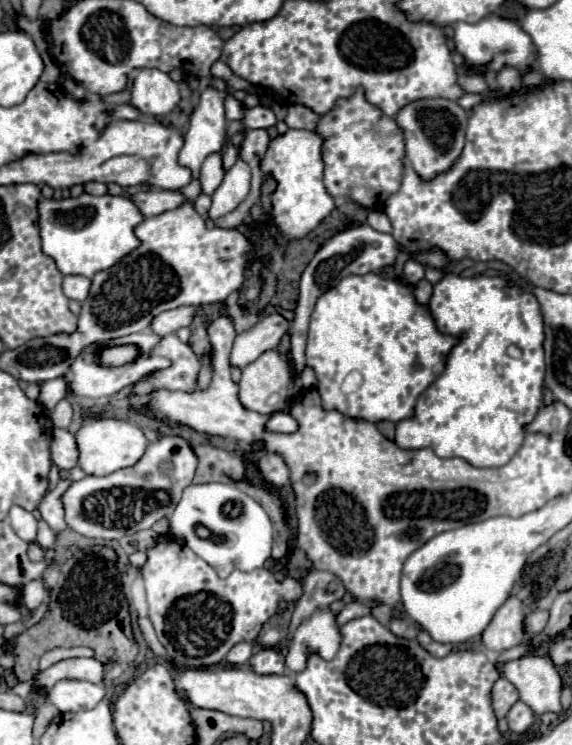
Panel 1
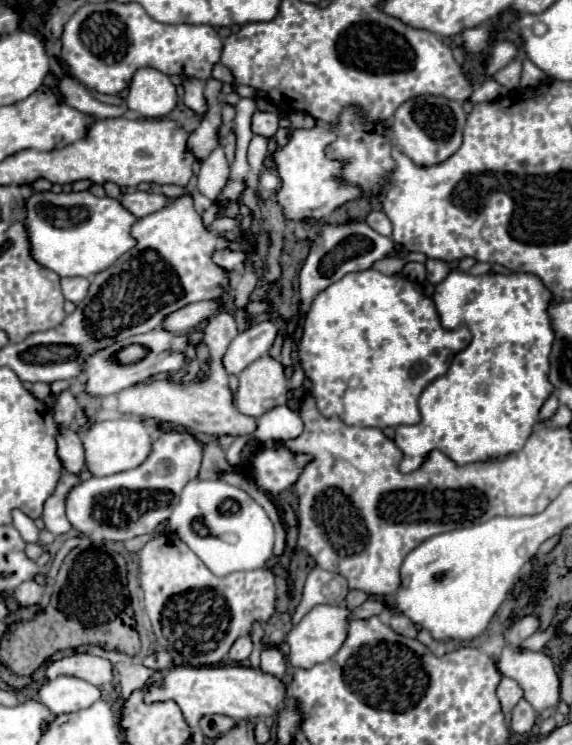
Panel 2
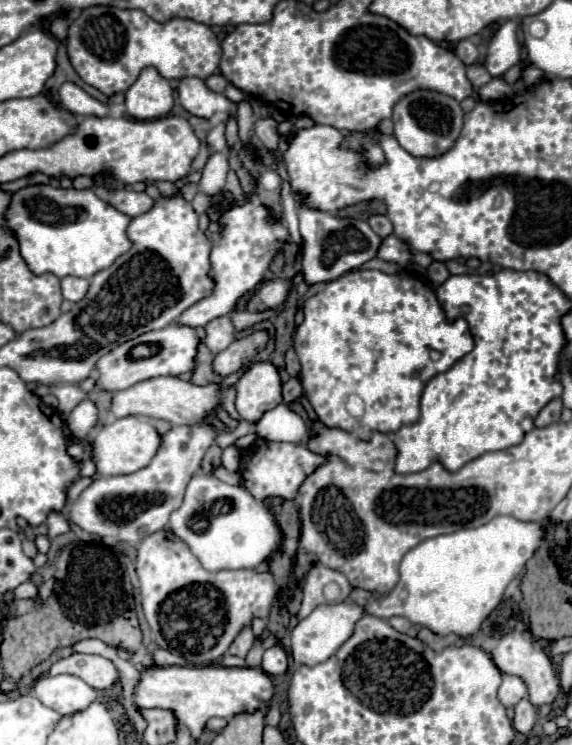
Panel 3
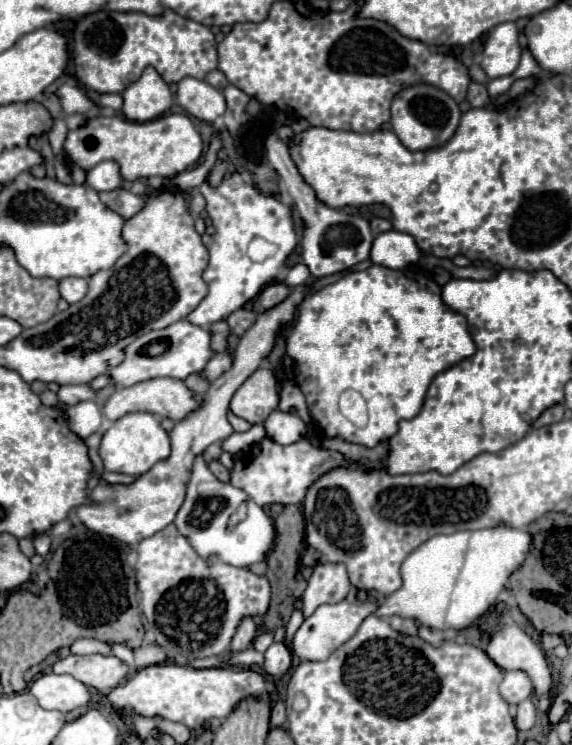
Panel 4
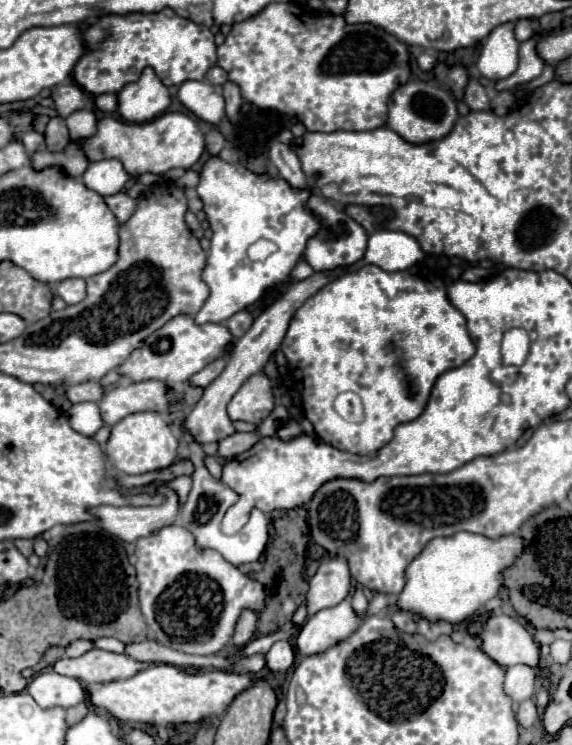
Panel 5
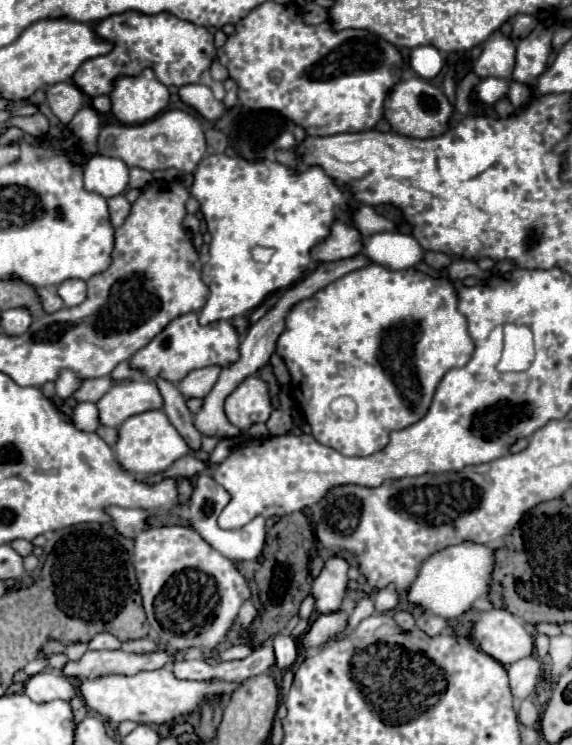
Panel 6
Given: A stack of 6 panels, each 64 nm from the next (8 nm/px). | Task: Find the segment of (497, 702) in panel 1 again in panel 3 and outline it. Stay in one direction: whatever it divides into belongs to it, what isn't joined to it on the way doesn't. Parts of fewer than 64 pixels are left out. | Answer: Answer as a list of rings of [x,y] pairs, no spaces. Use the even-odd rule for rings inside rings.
[[[504,676],[500,690],[498,690],[498,698],[506,708],[514,708],[522,698],[526,698],[528,690],[524,688],[524,682],[518,676]]]

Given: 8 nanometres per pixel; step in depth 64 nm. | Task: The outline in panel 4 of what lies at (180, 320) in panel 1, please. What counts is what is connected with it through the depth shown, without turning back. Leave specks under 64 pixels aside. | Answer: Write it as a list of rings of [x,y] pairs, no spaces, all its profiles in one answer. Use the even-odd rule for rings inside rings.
[[[226,174],[220,186],[212,188],[208,182],[200,186],[202,196],[206,198],[206,212],[212,218],[216,228],[214,244],[210,246],[210,264],[204,272],[204,280],[210,282],[208,296],[186,316],[190,324],[208,326],[218,320],[226,320],[234,310],[242,308],[248,300],[256,298],[268,282],[284,268],[284,260],[294,252],[300,242],[302,222],[292,214],[292,206],[284,204],[276,196],[260,194],[252,184],[248,184],[244,174]],[[254,238],[264,238],[278,246],[276,256],[266,258],[266,262],[252,262],[246,254],[248,244]]]

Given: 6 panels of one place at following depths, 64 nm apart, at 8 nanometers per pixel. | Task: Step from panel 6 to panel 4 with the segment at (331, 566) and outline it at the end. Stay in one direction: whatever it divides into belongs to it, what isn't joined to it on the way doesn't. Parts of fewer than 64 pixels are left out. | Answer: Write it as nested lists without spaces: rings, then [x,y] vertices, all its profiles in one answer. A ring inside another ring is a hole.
[[[318,564],[312,570],[308,586],[302,594],[302,614],[308,618],[318,606],[340,602],[350,592],[350,580],[344,564]]]

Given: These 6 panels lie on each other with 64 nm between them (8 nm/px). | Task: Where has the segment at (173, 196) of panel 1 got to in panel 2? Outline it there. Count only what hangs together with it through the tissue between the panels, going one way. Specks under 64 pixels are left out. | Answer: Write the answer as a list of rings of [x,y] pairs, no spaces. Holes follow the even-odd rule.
[[[126,192],[122,196],[122,204],[138,218],[142,216],[148,216],[152,212],[158,212],[162,210],[164,206],[168,206],[172,202],[172,198],[160,194],[160,192]]]

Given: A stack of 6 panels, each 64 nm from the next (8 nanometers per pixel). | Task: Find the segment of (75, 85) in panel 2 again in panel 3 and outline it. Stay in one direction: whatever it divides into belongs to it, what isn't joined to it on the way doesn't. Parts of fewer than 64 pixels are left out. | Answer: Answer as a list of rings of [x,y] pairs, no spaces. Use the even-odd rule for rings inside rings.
[[[64,82],[58,90],[60,102],[66,110],[70,110],[72,114],[80,114],[80,116],[106,116],[108,114],[108,106],[98,102],[96,98],[92,98],[90,94],[86,94],[78,84],[74,82]]]

